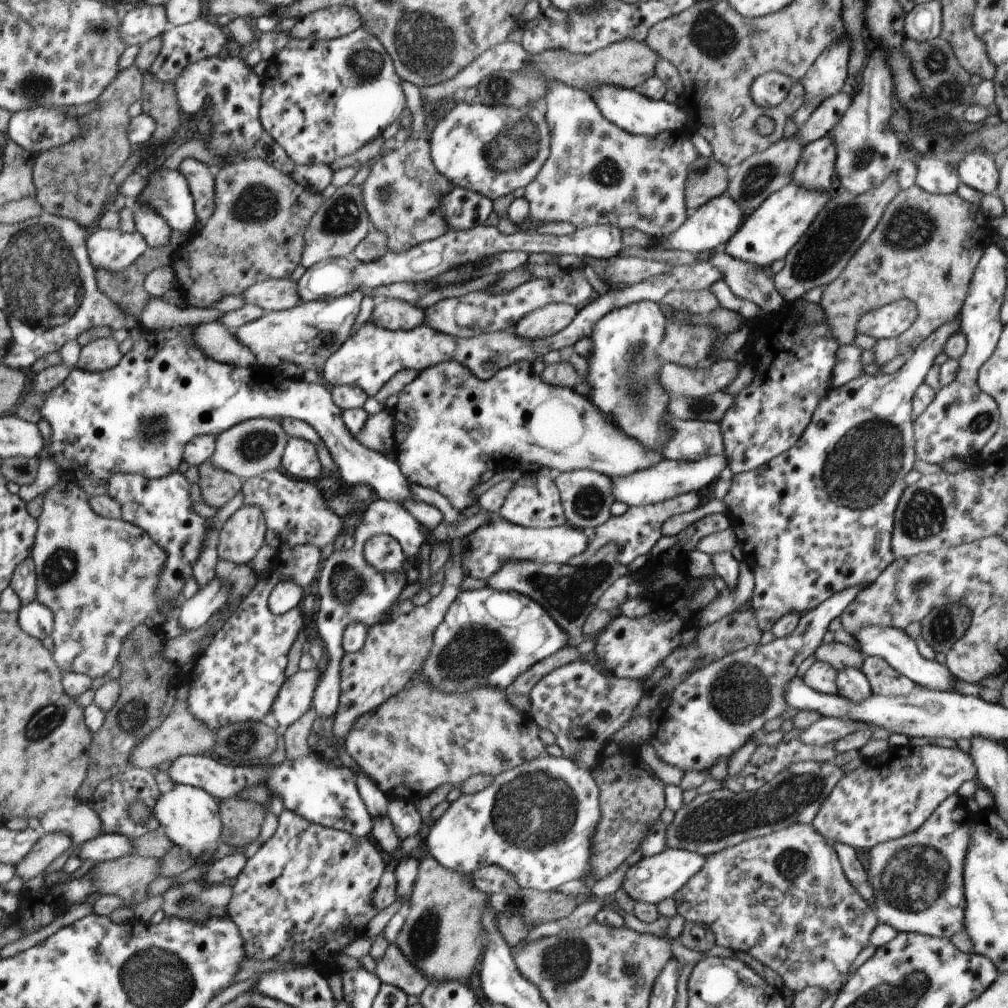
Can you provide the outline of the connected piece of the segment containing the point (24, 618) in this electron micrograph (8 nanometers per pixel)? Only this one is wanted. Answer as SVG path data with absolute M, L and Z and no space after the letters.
M33 601L19 609L18 622L24 632L43 640L53 632L54 613L46 605Z

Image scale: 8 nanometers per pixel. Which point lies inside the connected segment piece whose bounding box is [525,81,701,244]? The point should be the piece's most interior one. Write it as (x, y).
(597, 174)

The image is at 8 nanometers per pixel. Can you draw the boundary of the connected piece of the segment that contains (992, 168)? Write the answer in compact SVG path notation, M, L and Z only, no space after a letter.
M974 151L960 162L957 172L961 183L982 194L995 194L999 184L999 171L992 156Z

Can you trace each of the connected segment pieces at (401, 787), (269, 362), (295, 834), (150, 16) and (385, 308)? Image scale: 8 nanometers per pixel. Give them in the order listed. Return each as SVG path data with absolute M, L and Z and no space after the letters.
M424 675L415 676L409 684L379 708L360 716L345 735L343 746L363 772L390 799L420 802L444 784L462 784L478 774L499 776L546 753L539 738L540 728L529 714L516 710L504 691L483 685L468 691L444 693L435 689Z
M356 289L348 295L330 298L326 301L316 300L304 303L299 302L292 309L271 311L263 315L259 320L244 324L234 330L235 338L246 346L256 358L255 363L268 368L280 367L283 363L289 363L300 367L303 371L321 373L323 365L335 354L344 342L350 338L350 332L361 310L365 293L362 289Z
M284 809L278 817L278 828L276 828L274 836L268 842L264 842L254 857L247 860L246 867L237 877L238 880L236 880L231 903L228 904L227 914L239 926L239 932L242 934L243 940L246 941L247 956L249 958L256 960L279 958L279 960L285 961L294 959L298 963L307 964L307 966L320 970L327 978L332 975L341 975L344 973L343 955L347 944L358 936L363 935L368 922L380 912L373 908L373 895L389 864L387 857L370 837L354 837L345 831L322 827L314 822L305 820L296 812Z
M143 5L122 15L119 36L128 47L140 46L168 30L169 21L164 5Z
M389 298L375 306L370 322L390 331L408 331L424 324L425 312L416 304L412 306L408 302Z

